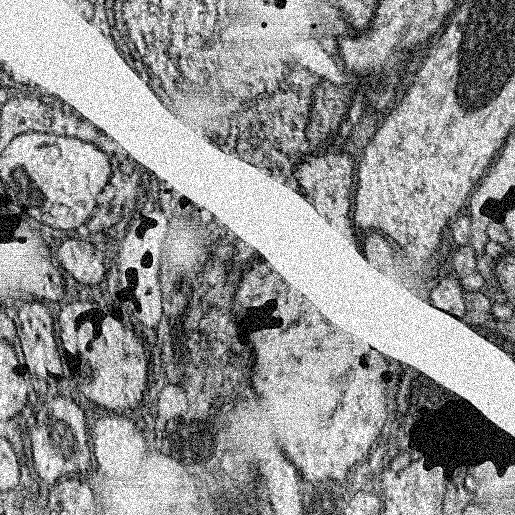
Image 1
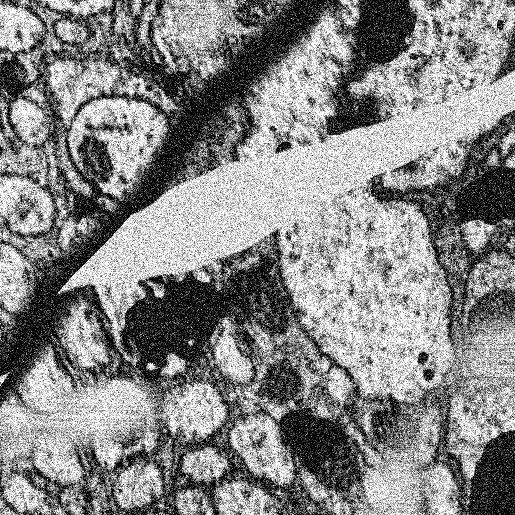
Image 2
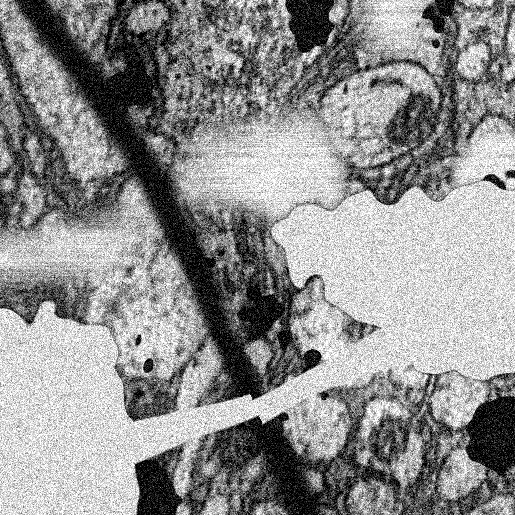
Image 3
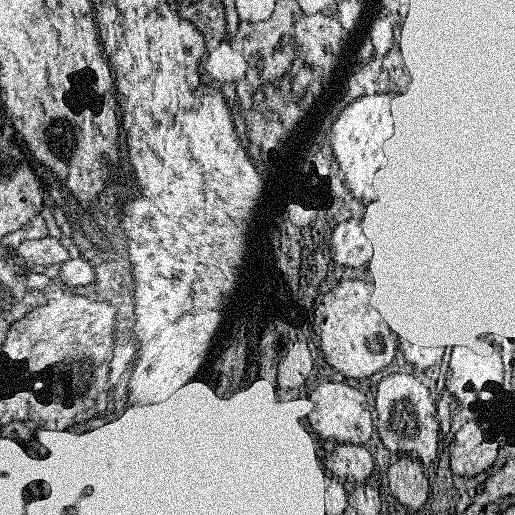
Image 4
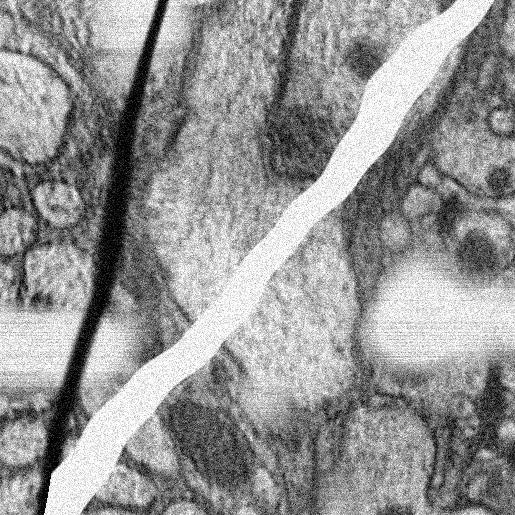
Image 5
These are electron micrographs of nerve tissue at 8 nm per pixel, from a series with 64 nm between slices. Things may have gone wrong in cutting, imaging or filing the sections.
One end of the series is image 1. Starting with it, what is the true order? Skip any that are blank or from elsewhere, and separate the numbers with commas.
1, 3, 2, 5, 4

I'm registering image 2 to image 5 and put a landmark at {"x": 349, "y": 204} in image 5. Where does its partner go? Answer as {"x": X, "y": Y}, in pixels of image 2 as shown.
{"x": 433, "y": 196}

